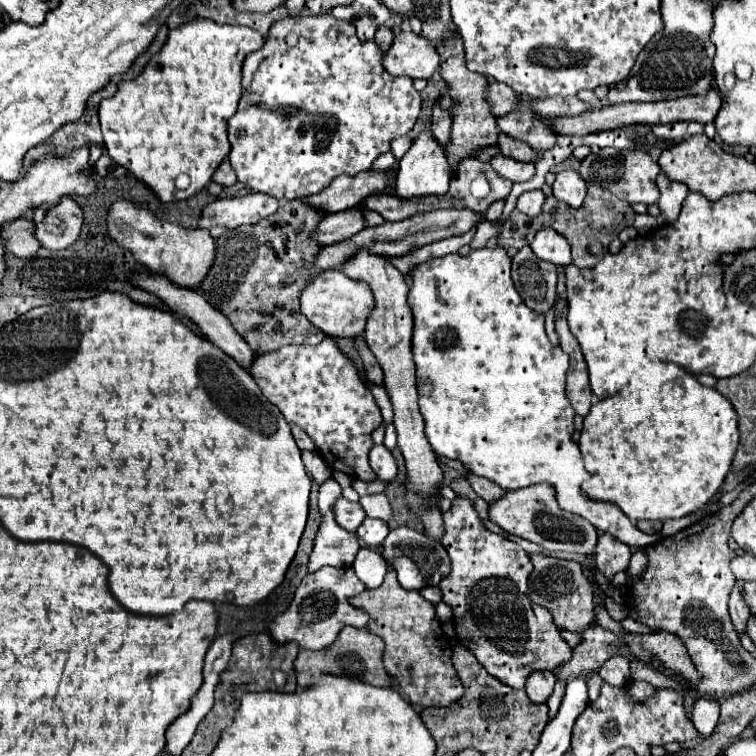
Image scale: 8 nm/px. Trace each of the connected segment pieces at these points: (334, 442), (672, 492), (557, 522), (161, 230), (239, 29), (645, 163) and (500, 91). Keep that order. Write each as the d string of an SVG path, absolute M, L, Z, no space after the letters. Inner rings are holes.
M325 338L319 346L283 346L273 352L259 354L253 358L249 374L261 388L263 396L267 396L281 410L285 420L289 424L301 426L309 434L331 470L341 470L347 476L365 482L377 478L377 474L369 466L369 450L373 448L371 432L381 424L379 408L365 382L361 380L355 362L341 352L335 338Z
M661 362L651 380L627 384L615 396L599 400L585 416L579 448L591 478L581 486L593 500L617 504L627 518L669 520L703 508L725 482L739 446L739 420L735 408L715 388L703 386L681 366Z
M537 484L521 490L509 490L501 500L489 506L489 518L505 532L521 536L539 544L549 552L577 552L591 556L597 546L597 530L585 518L561 510L555 502L555 488L551 484Z
M117 200L115 204L111 204L107 214L107 230L109 236L119 246L129 250L139 264L147 266L151 272L165 274L177 286L193 290L199 288L213 264L215 240L211 238L211 234L207 234L207 230L201 228L193 230L193 228L183 228L179 224L163 222L151 210L135 206L129 200Z
M191 20L171 30L165 46L145 64L139 76L117 84L117 94L103 100L99 120L107 154L143 180L163 202L183 200L207 186L217 166L229 154L227 120L235 114L241 98L241 66L247 52L255 52L265 44L263 36L249 26L221 26L213 20ZM185 172L191 178L187 190L175 188L175 178Z
M639 148L623 150L613 158L601 158L599 154L589 154L587 158L581 160L581 168L579 168L579 174L585 182L597 184L603 190L609 190L617 198L627 200L631 204L637 204L637 202L655 204L659 200L659 190L655 186L655 178L659 172L661 172L659 164L647 152L643 152Z
M491 82L487 86L487 90L491 90L491 94L487 96L487 102L491 104L491 114L495 118L501 118L503 114L511 112L515 106L521 104L521 100L517 98L517 94L507 86L507 84L501 84L501 82Z

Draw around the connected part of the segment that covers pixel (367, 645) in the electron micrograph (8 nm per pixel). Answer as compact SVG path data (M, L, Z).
M347 626L343 632L339 632L337 640L329 648L323 648L319 652L301 650L295 660L295 674L297 674L297 684L301 688L313 686L321 674L349 676L349 678L357 678L373 686L391 686L391 678L383 668L383 640L371 634L367 628Z

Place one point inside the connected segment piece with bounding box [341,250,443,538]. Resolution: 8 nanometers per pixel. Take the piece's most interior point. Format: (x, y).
(389, 330)

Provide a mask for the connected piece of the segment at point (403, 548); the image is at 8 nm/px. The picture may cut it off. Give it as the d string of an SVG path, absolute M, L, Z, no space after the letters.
M395 528L389 532L389 536L383 542L383 558L397 570L397 580L407 590L421 590L425 586L437 586L451 570L447 550L437 538L431 538L427 534L419 534L411 528Z

